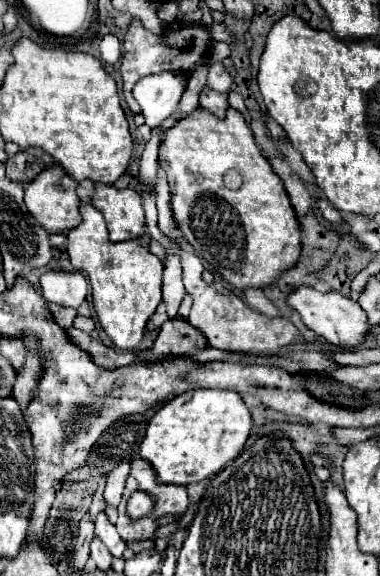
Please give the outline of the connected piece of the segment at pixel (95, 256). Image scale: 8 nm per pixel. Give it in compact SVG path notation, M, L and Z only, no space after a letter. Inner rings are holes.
M81 205L81 223L67 235L67 253L75 271L83 273L93 287L93 305L99 323L113 345L131 351L143 339L145 325L161 303L163 263L139 239L111 243L103 215L91 205Z

